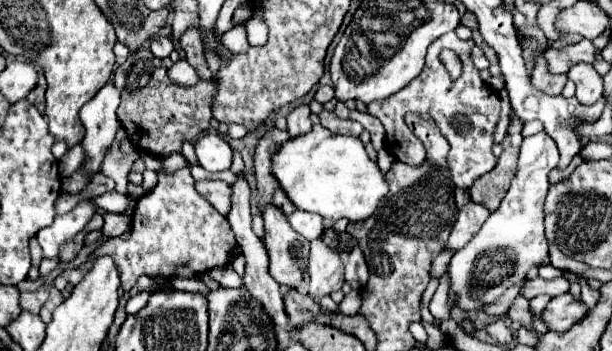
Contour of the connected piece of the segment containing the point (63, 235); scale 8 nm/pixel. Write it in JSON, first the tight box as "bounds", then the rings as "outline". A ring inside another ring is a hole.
{"bounds":[38,199,96,257],"outline":[[[84,199],[70,213],[56,215],[54,223],[38,233],[38,241],[44,257],[56,257],[60,253],[62,243],[72,239],[72,235],[76,235],[78,231],[82,231],[94,213],[96,207],[88,199]]]}

